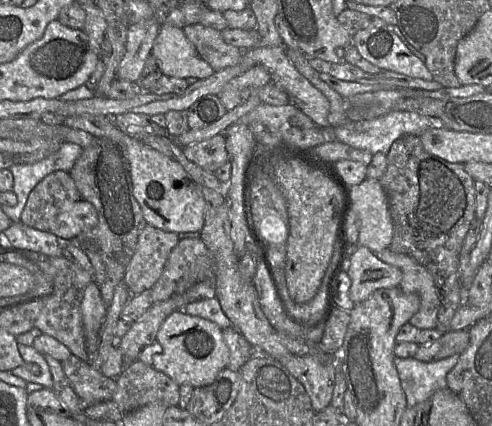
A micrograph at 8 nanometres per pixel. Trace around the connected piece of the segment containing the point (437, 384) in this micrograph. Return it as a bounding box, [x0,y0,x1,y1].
[394,354,459,407]

